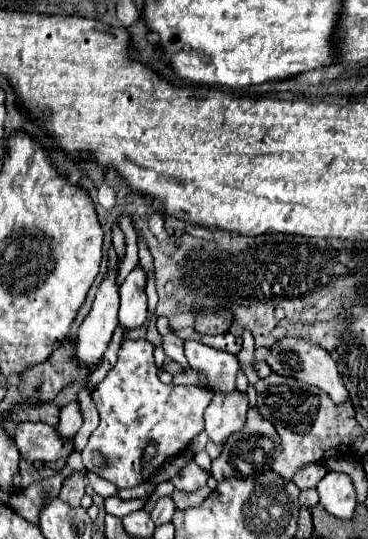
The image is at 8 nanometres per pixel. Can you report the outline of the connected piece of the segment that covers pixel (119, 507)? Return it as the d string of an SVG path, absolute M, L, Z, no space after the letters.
M153 491L148 497L142 499L130 499L130 501L124 501L124 499L120 499L120 497L106 497L106 499L104 499L106 513L116 515L116 517L122 519L122 517L126 517L128 513L134 513L134 511L142 509L152 494Z

